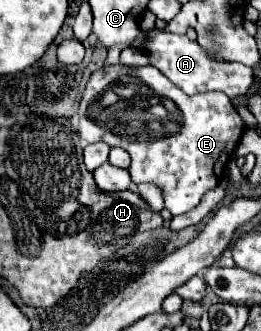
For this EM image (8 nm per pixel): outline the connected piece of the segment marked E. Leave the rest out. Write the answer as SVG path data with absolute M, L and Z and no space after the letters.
M103 66L89 78L83 98L79 102L79 128L77 134L85 142L105 142L109 146L119 146L131 154L131 178L133 184L153 182L163 188L165 208L173 216L193 210L203 194L215 190L225 176L227 164L235 154L237 142L245 130L243 118L233 108L233 102L223 92L205 92L187 96L175 84L169 82L155 66Z

